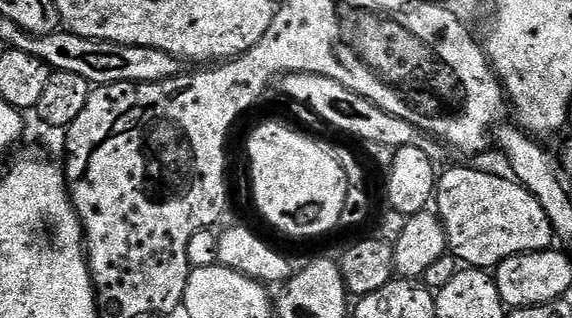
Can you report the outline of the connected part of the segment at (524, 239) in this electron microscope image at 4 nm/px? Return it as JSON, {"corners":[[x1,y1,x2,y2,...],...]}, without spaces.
{"corners":[[449,169,437,178,435,212,445,228,448,252,462,266,493,271,509,257,554,248,551,219,539,207,539,199,505,177,481,169]]}

